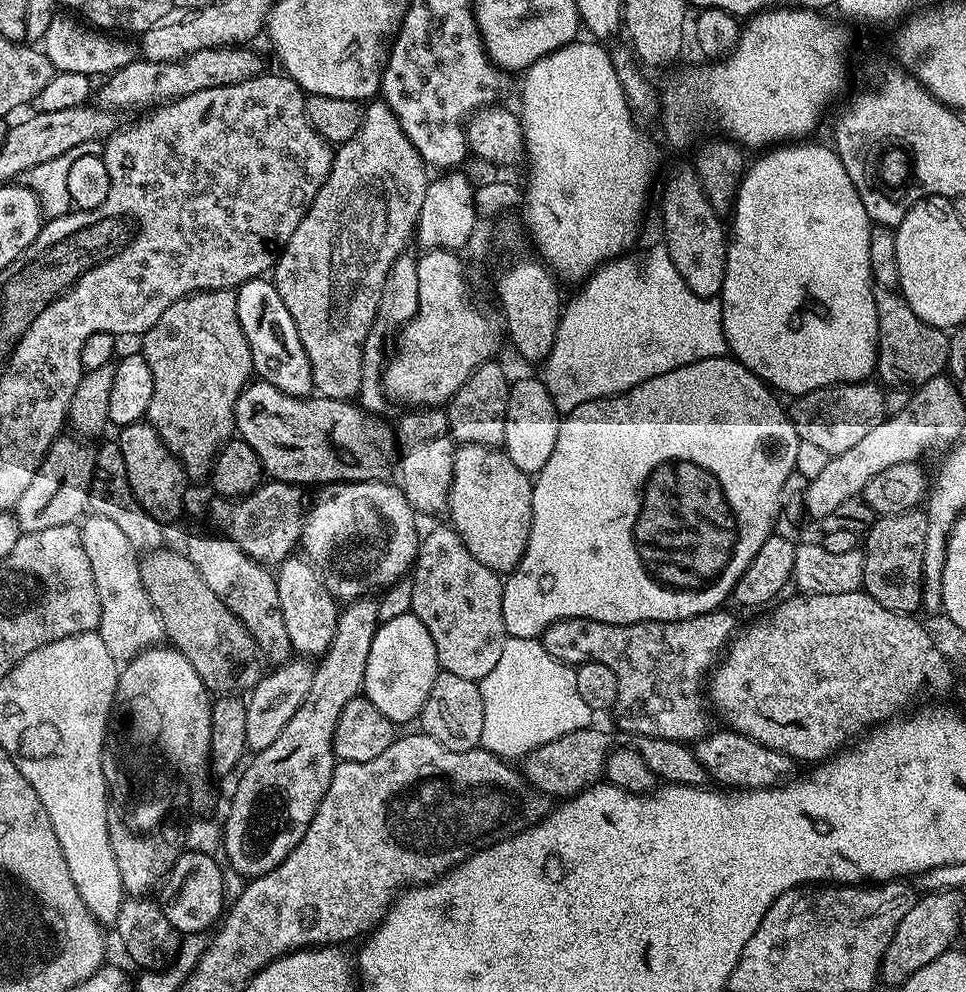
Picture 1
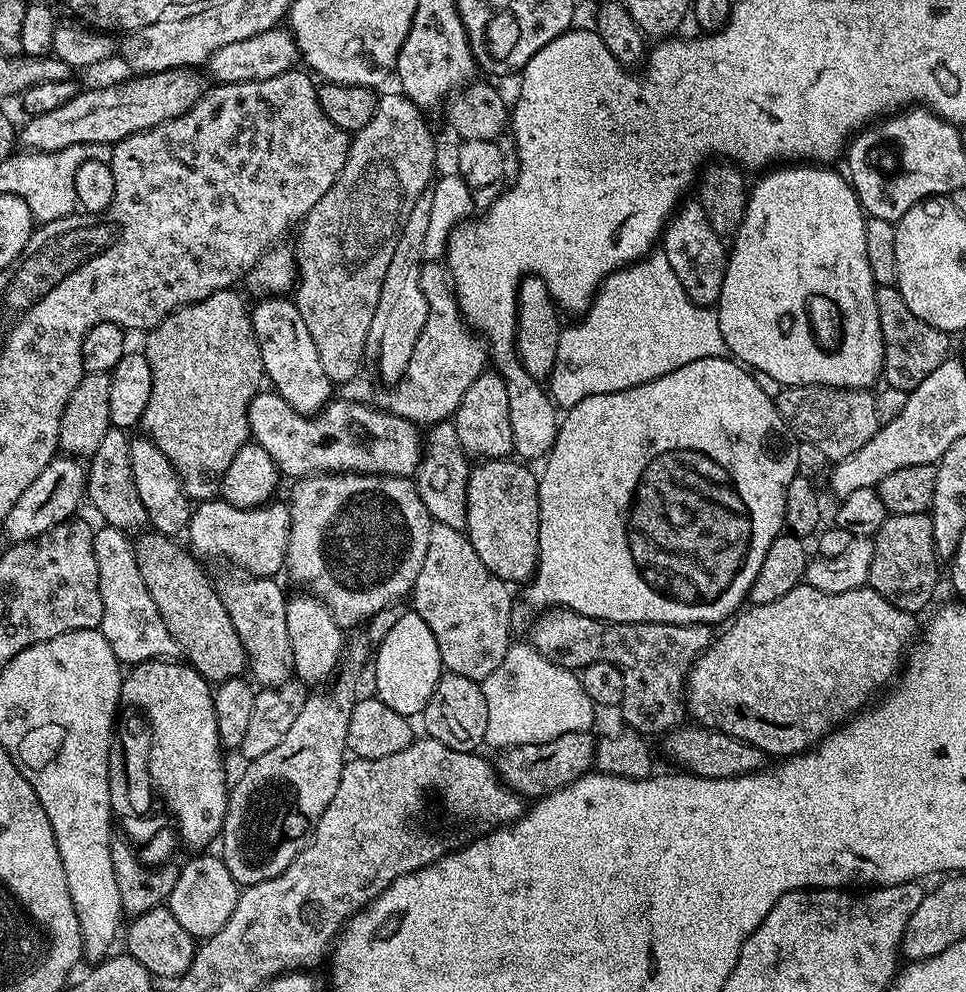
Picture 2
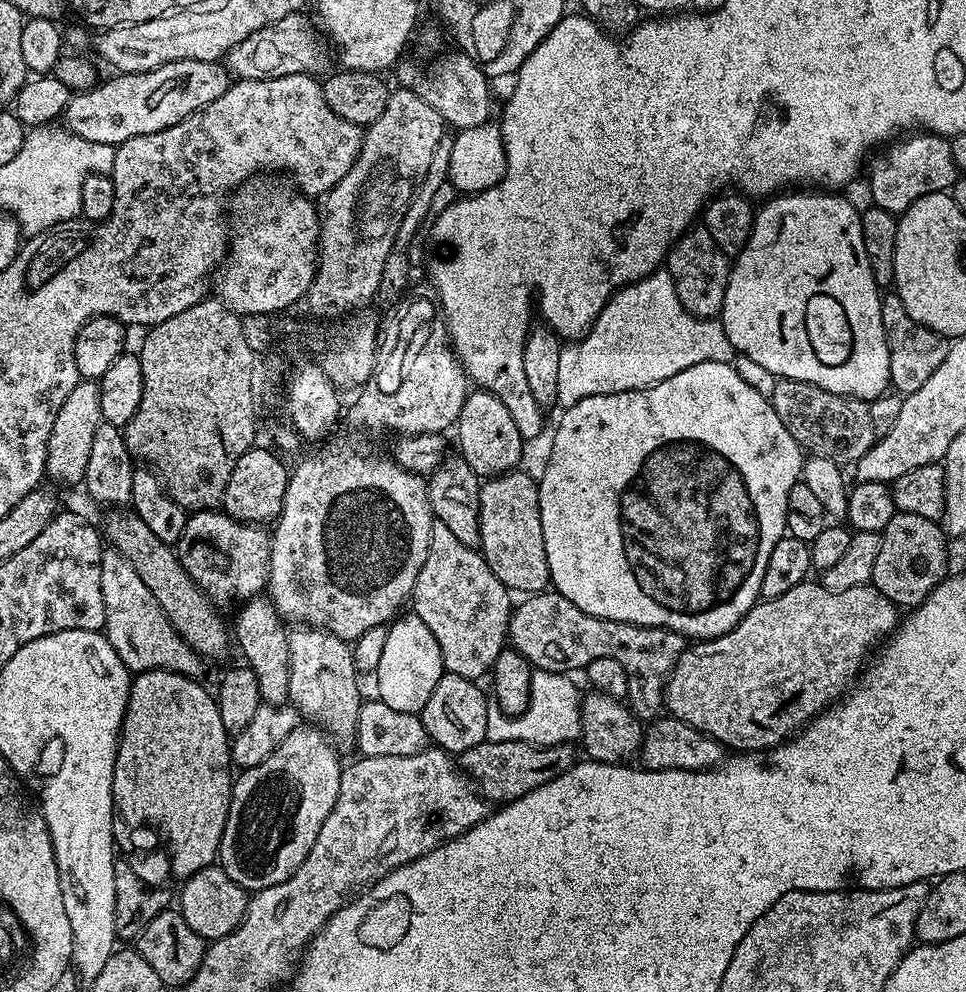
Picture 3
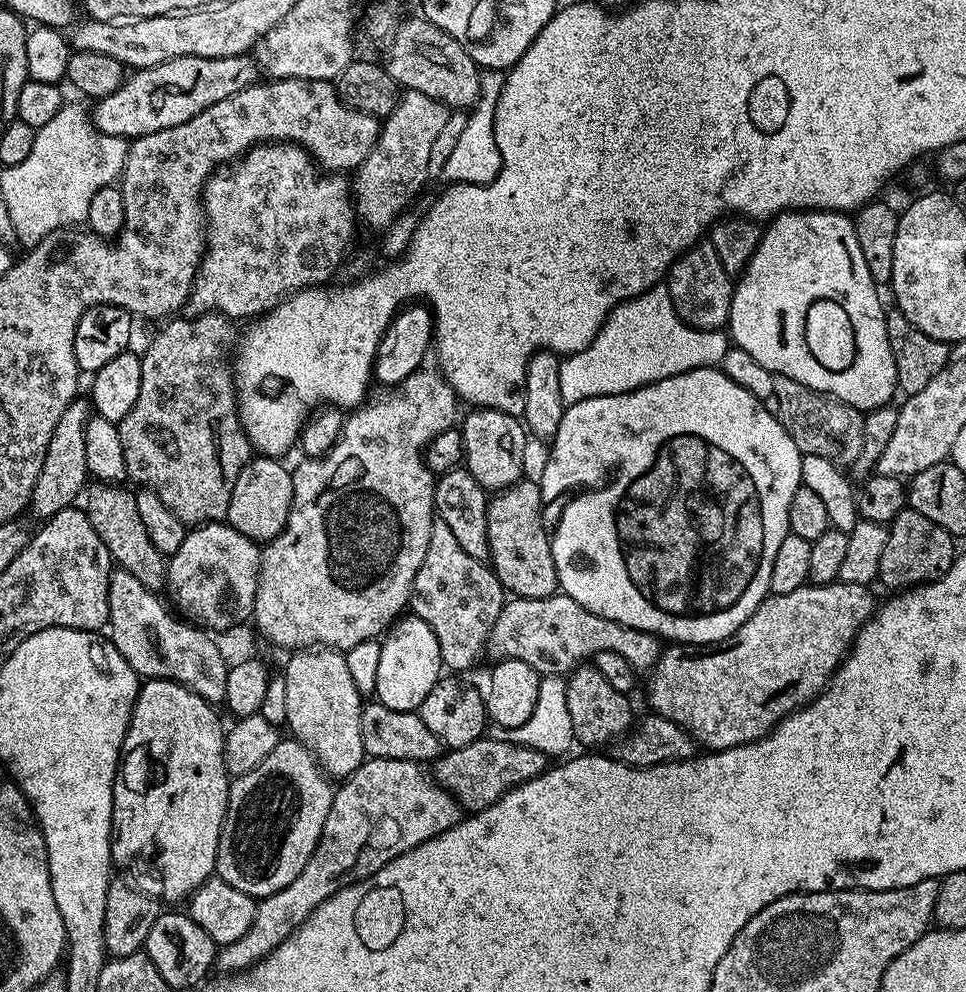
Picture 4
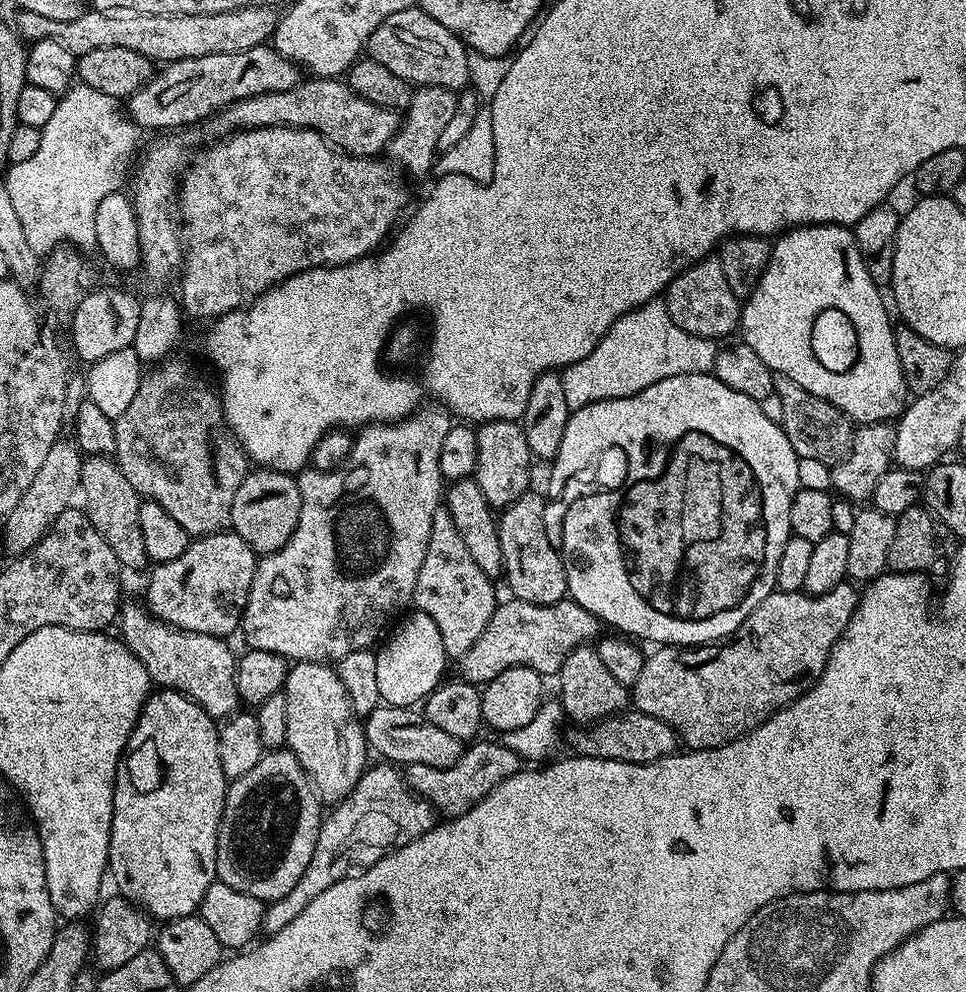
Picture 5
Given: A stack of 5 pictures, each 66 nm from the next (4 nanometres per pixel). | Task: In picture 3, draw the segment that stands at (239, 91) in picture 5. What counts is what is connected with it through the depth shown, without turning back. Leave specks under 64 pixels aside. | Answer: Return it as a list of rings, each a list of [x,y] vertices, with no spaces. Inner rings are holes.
[[[215,60],[170,62],[149,72],[122,72],[113,77],[88,92],[73,95],[62,117],[69,132],[86,138],[86,142],[119,146],[135,136],[158,134],[158,130],[190,118],[202,106],[210,106],[214,98],[222,98],[230,83],[227,67]]]

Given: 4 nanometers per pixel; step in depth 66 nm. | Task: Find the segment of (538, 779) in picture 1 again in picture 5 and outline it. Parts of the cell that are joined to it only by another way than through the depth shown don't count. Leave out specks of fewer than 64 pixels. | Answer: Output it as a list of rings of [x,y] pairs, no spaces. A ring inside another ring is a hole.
[[[495,739],[479,740],[469,743],[458,758],[458,762],[445,768],[425,764],[403,765],[402,775],[409,788],[417,796],[428,801],[441,817],[451,818],[466,814],[466,810],[482,802],[482,798],[486,798],[486,794],[490,794],[494,786],[506,782],[506,778],[521,771],[522,761],[518,754],[514,754],[514,750],[510,750]]]

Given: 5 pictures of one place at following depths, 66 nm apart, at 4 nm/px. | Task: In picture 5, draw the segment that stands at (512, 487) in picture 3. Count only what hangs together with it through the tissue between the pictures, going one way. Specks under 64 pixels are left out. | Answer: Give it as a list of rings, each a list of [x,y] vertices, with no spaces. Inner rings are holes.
[[[535,490],[520,495],[509,508],[498,516],[498,542],[502,546],[503,579],[508,579],[508,588],[513,597],[535,604],[557,604],[568,596],[568,583],[561,549],[548,537],[548,520],[544,517],[544,500]]]

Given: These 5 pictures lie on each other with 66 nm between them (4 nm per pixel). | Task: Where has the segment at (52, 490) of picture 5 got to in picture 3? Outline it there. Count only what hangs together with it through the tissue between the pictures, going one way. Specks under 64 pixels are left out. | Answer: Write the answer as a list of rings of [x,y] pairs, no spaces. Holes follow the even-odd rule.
[[[77,379],[74,390],[62,402],[58,418],[54,418],[54,430],[50,430],[48,461],[44,467],[47,479],[65,480],[68,484],[79,485],[86,474],[86,462],[90,462],[90,449],[94,443],[94,433],[102,423],[102,398],[100,385],[96,380]]]

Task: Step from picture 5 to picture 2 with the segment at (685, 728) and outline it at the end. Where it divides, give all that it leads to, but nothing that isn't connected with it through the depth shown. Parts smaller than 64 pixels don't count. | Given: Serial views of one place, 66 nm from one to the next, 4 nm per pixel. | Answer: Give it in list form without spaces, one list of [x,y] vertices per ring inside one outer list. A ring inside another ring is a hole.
[[[801,582],[797,588],[790,590],[790,594],[782,594],[782,598],[778,598],[774,602],[745,607],[735,617],[735,620],[736,625],[733,628],[726,629],[721,636],[719,633],[715,637],[712,646],[700,655],[695,667],[689,672],[686,685],[687,707],[690,709],[691,715],[693,712],[700,719],[697,721],[703,727],[730,734],[734,738],[738,738],[742,743],[754,746],[758,751],[767,754],[769,757],[787,758],[789,756],[798,756],[810,748],[815,748],[829,732],[841,727],[841,725],[857,715],[869,703],[867,700],[875,694],[876,688],[882,687],[883,684],[889,683],[888,685],[891,685],[893,683],[892,675],[899,668],[901,671],[902,661],[909,651],[908,643],[911,642],[912,635],[916,632],[917,617],[913,613],[898,610],[898,606],[886,602],[886,598],[882,598],[882,594],[878,594],[873,588],[867,586],[858,590],[846,590],[846,594],[826,594],[822,590],[814,590],[810,585]]]

